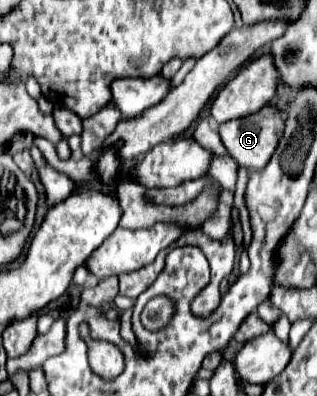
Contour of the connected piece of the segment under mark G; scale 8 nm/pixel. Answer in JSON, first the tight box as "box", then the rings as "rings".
{"box":[218,105,284,171],"rings":[[[270,105],[262,107],[258,113],[252,113],[252,115],[242,117],[242,119],[226,121],[226,123],[222,123],[218,127],[220,139],[222,139],[224,147],[228,149],[230,157],[238,165],[242,165],[242,167],[246,167],[250,171],[258,171],[258,169],[262,169],[268,163],[268,159],[272,157],[272,151],[276,149],[276,143],[280,139],[280,131],[282,129],[284,129],[284,121],[282,121],[280,113],[274,107],[270,107]]]}

